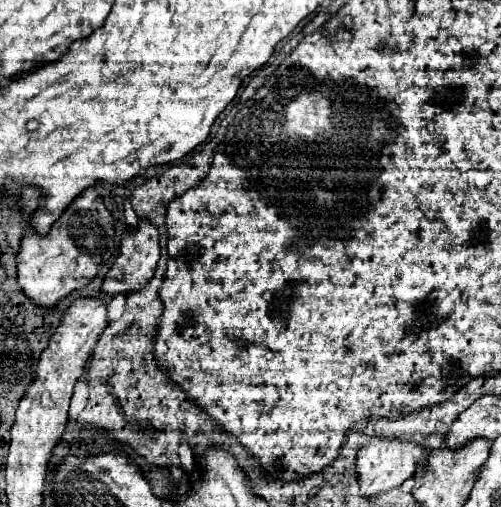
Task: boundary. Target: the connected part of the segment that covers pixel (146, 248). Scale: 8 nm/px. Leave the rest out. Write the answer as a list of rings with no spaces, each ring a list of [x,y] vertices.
[[[139,220],[139,226],[135,232],[125,232],[121,242],[121,254],[117,256],[109,274],[105,276],[101,292],[107,296],[115,296],[115,294],[131,294],[141,290],[141,286],[145,286],[149,278],[153,278],[157,260],[159,260],[159,230],[153,224],[149,224],[149,220],[145,222]]]

